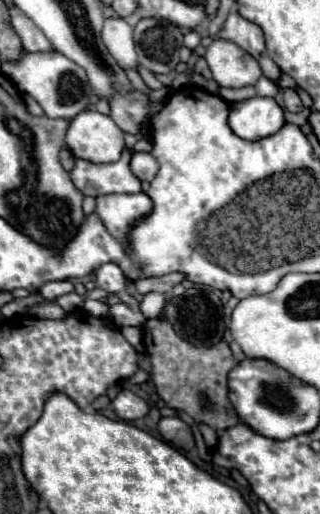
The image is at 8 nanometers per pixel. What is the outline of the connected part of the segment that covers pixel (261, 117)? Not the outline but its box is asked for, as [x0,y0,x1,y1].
[227,96,285,142]

